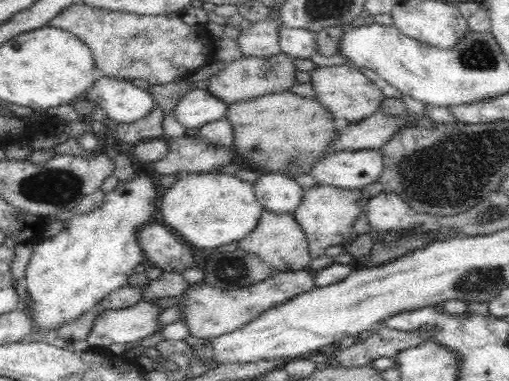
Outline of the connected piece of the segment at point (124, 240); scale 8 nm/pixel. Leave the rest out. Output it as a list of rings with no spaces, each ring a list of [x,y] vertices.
[[[146,173],[132,180],[119,182],[118,186],[106,193],[102,205],[90,212],[72,215],[65,227],[52,237],[41,238],[33,243],[33,251],[25,271],[25,284],[30,294],[31,305],[27,311],[33,320],[33,330],[54,330],[66,322],[80,318],[101,303],[114,290],[127,284],[127,277],[134,274],[137,265],[146,263],[145,252],[137,241],[137,230],[148,221],[160,220],[156,208],[156,184],[154,177]]]

